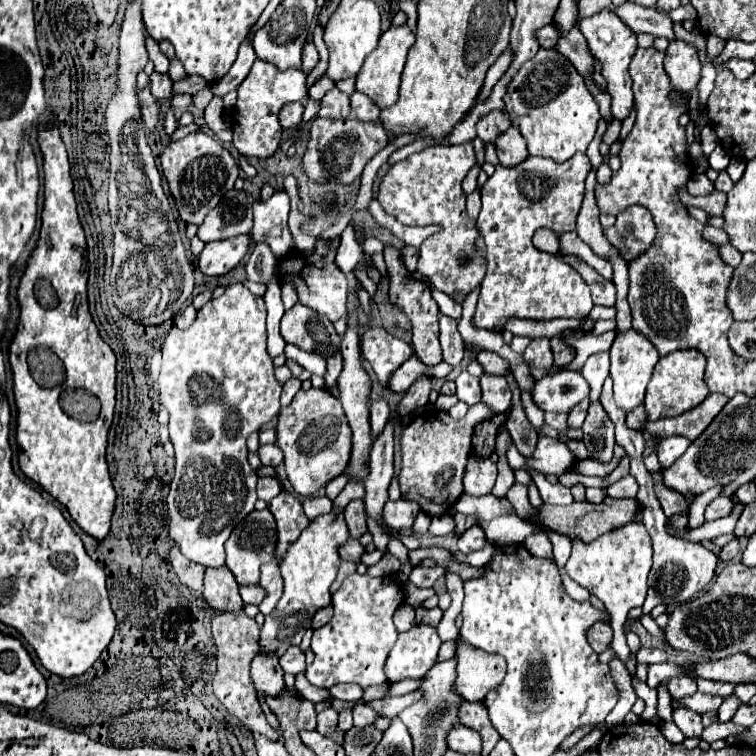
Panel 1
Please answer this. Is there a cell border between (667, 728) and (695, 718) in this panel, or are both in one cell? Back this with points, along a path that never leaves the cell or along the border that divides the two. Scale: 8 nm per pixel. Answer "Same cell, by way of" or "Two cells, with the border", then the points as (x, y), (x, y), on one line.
Two cells, with the border (673, 720), (675, 722), (675, 725), (677, 725), (677, 727), (681, 729), (683, 735), (686, 738)

